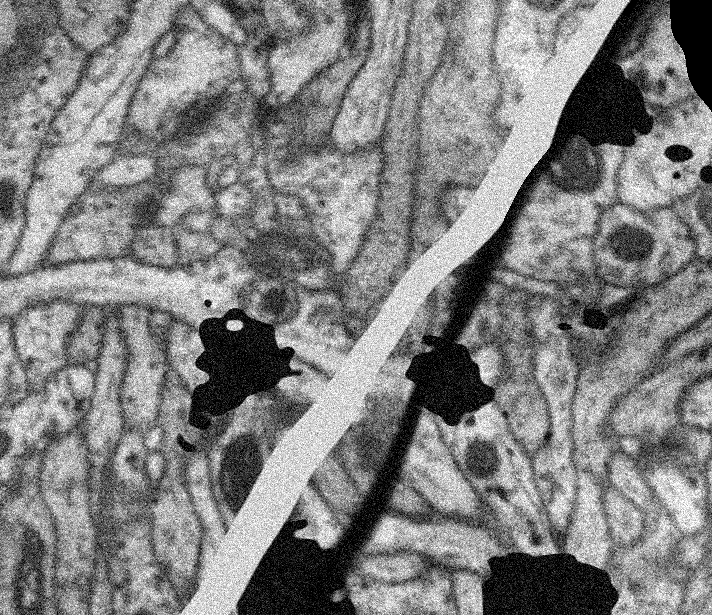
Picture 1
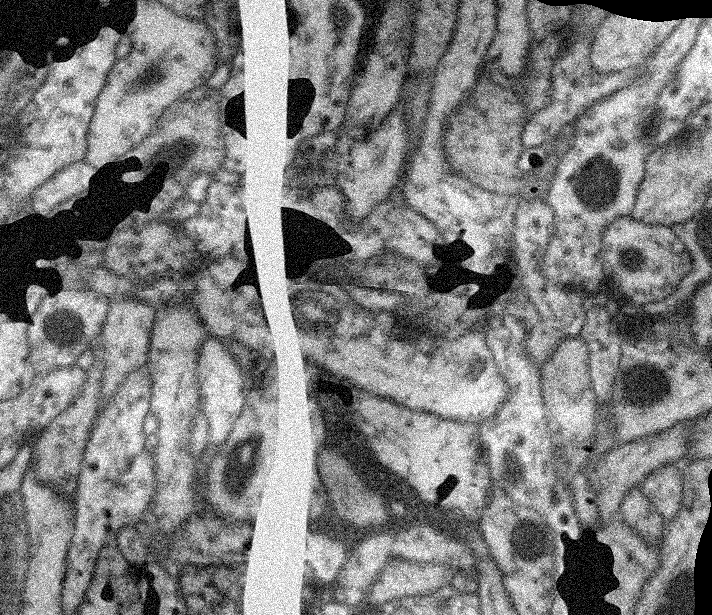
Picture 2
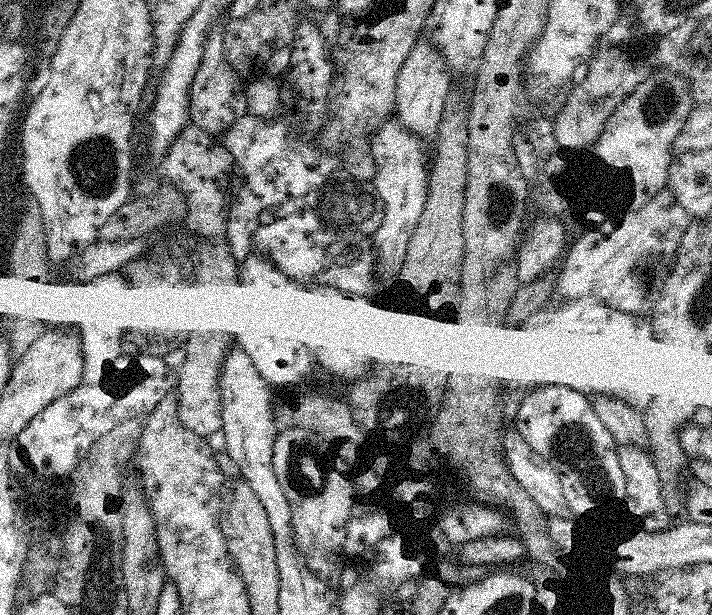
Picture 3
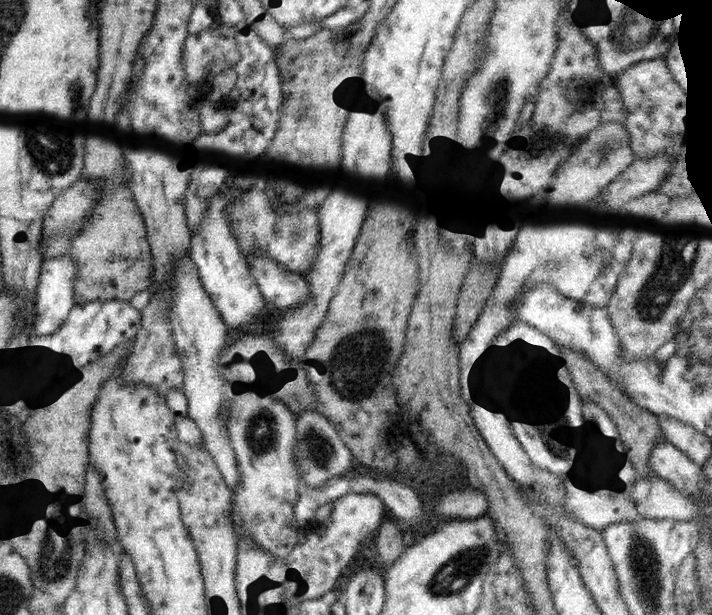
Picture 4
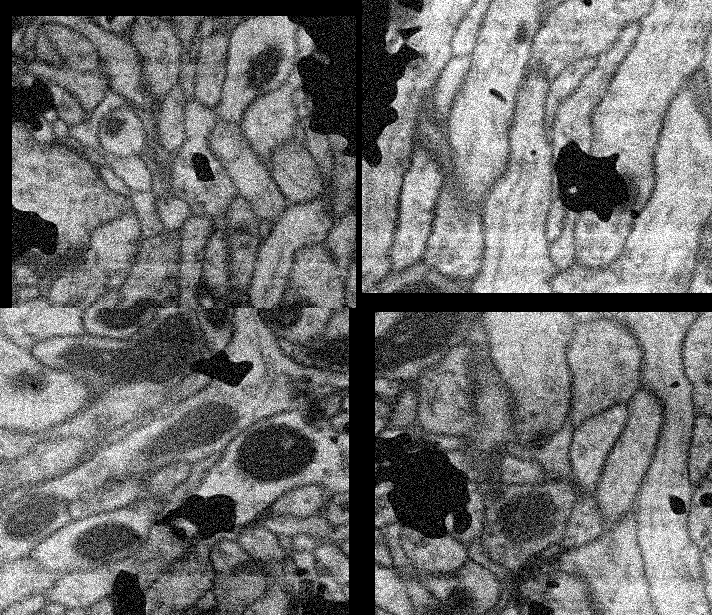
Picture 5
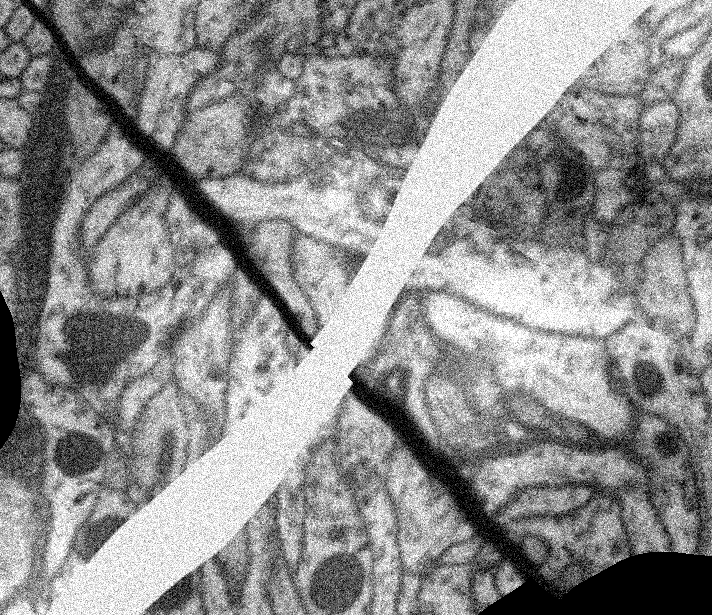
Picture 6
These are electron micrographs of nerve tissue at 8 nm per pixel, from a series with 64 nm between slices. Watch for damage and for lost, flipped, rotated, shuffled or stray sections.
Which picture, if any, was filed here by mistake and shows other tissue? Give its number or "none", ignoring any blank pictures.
5

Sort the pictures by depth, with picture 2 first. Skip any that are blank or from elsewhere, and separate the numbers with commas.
2, 6, 1, 3, 4

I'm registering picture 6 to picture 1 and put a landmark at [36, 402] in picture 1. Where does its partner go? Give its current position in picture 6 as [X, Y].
[178, 286]

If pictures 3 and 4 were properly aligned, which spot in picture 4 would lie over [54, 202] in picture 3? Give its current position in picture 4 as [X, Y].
[8, 177]

